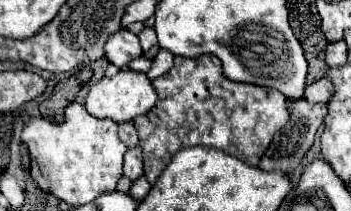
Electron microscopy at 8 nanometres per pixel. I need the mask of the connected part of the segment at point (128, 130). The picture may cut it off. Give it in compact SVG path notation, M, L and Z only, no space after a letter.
M122 123L122 125L118 127L118 137L124 141L124 145L126 145L128 149L138 145L138 135L136 135L136 129L134 129L134 123Z

